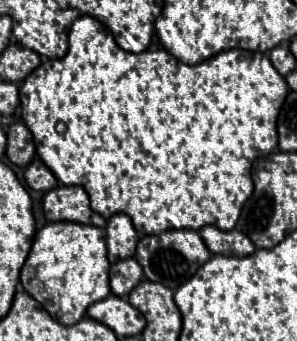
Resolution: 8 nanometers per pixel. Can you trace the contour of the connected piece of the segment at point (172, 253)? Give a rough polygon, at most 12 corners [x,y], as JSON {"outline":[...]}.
{"outline":[[194,230],[144,236],[144,276],[176,290],[210,256]]}

